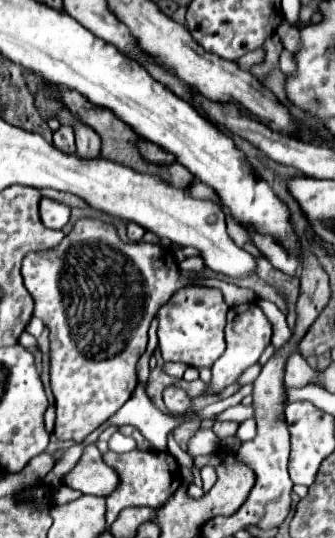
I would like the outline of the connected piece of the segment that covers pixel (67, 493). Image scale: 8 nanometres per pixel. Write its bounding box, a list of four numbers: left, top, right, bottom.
[55,485,83,505]

